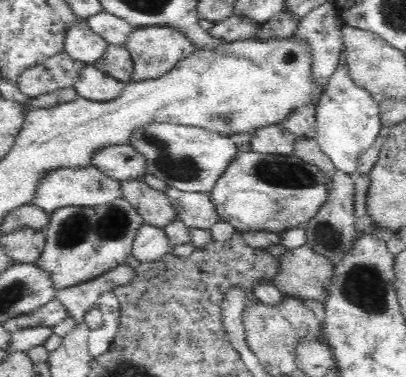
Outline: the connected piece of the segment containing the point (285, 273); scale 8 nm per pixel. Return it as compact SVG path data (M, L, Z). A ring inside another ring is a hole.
M307 243L294 250L287 250L285 255L279 257L278 271L273 277L277 289L288 296L300 299L318 300L320 303L326 299L326 280L331 276L333 263L322 252L317 252Z

